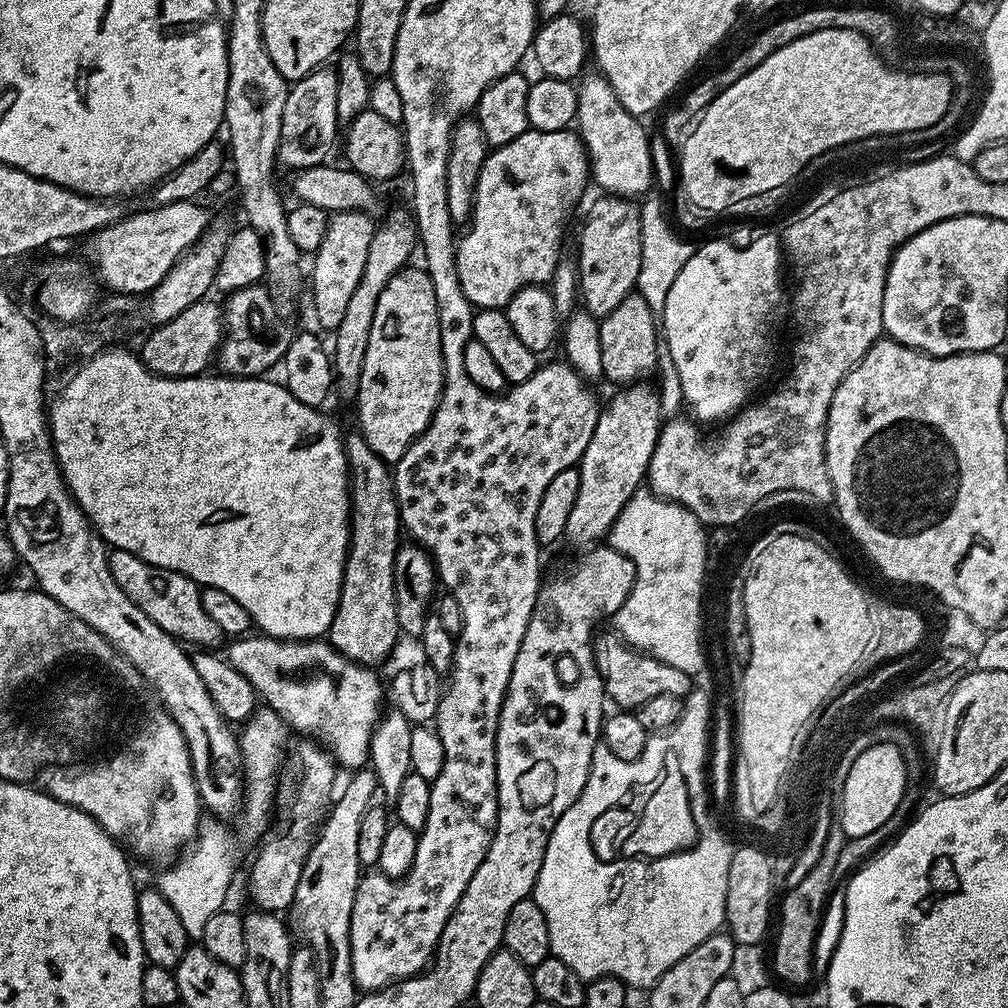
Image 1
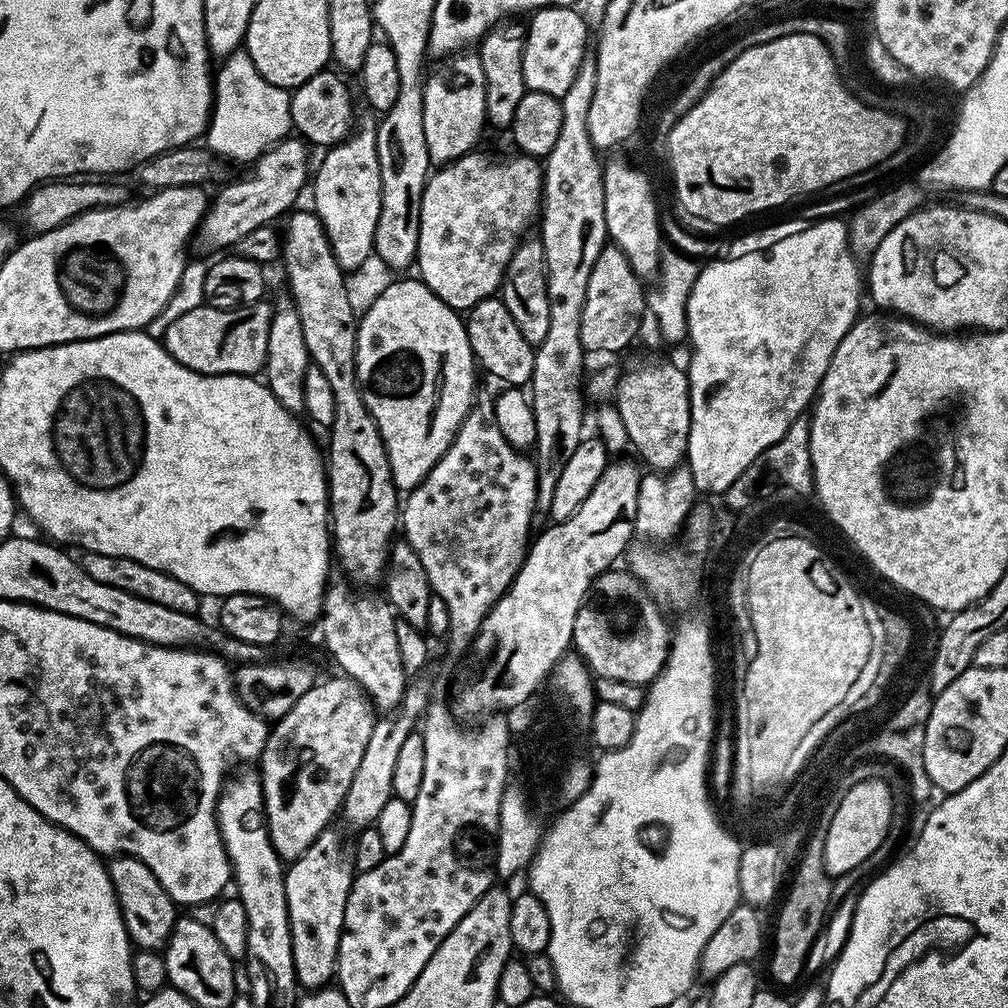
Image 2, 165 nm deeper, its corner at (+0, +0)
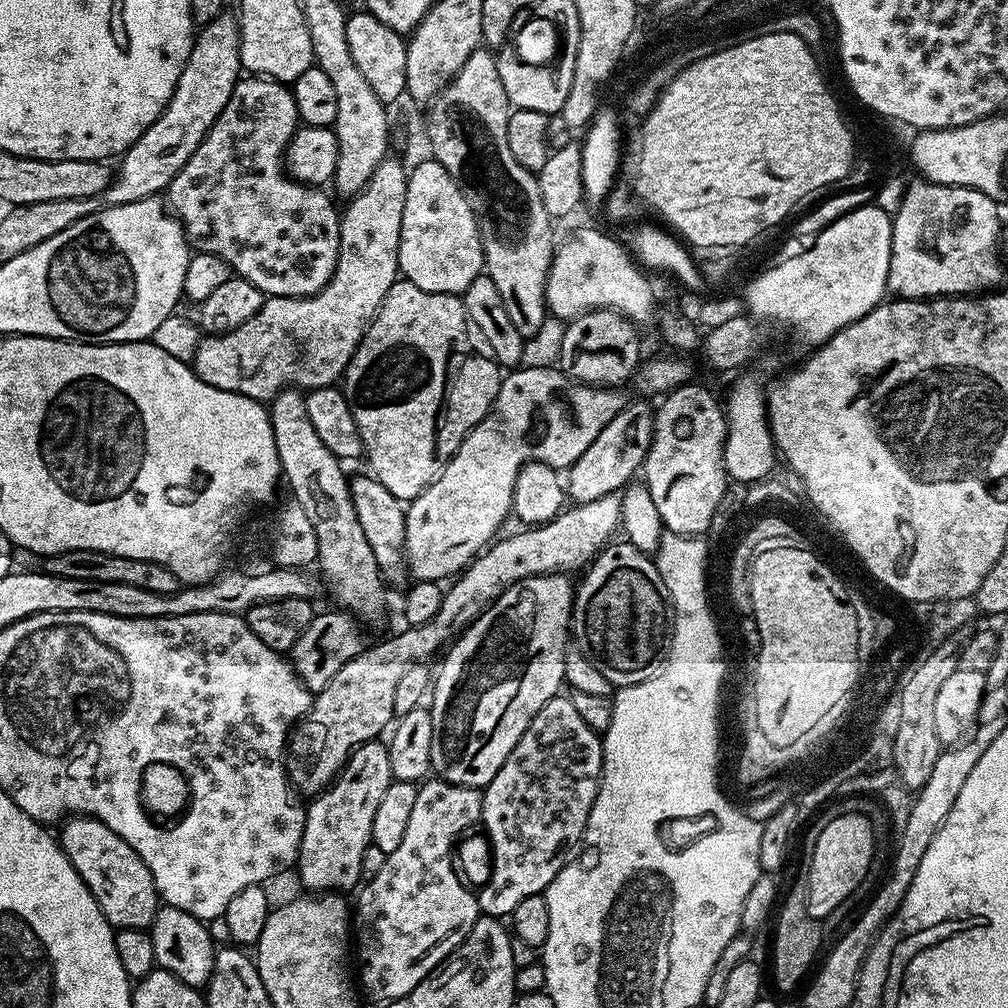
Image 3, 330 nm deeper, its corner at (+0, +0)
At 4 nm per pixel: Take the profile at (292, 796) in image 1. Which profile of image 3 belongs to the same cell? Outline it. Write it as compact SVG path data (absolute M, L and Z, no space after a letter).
M613 494L594 502L573 503L549 524L525 527L520 530L524 532L516 532L505 540L497 539L485 548L451 581L452 589L449 587L445 591L442 606L438 606L438 614L434 614L430 622L405 627L405 632L388 636L373 648L372 645L365 647L353 660L346 662L334 678L330 678L325 688L315 693L312 707L307 716L295 725L286 748L286 775L292 787L308 798L323 792L339 776L349 754L359 744L377 739L381 735L379 732L393 723L396 716L394 686L398 686L398 678L402 678L403 671L414 662L427 661L427 656L434 655L436 651L439 653L457 630L471 624L511 584L531 576L568 574L571 568L583 569L596 559L620 527L620 496Z

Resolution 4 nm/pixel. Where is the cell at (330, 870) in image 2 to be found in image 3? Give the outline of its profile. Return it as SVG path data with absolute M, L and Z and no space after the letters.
M367 740L349 754L339 776L307 805L298 857L300 880L308 887L305 889L332 894L344 890L340 888L355 889L361 883L362 853L372 843L374 813L392 781L387 743Z

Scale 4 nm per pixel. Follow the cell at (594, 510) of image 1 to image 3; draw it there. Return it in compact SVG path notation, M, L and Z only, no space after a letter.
M549 574L531 576L511 584L451 641L450 647L443 653L444 661L440 669L435 669L430 689L434 726L430 762L432 772L439 779L467 788L487 788L494 774L502 770L502 762L506 762L510 750L518 746L518 738L522 738L538 710L542 710L542 706L546 706L546 702L561 691L565 683L564 654L570 648L574 603L574 584L568 579L564 574Z

